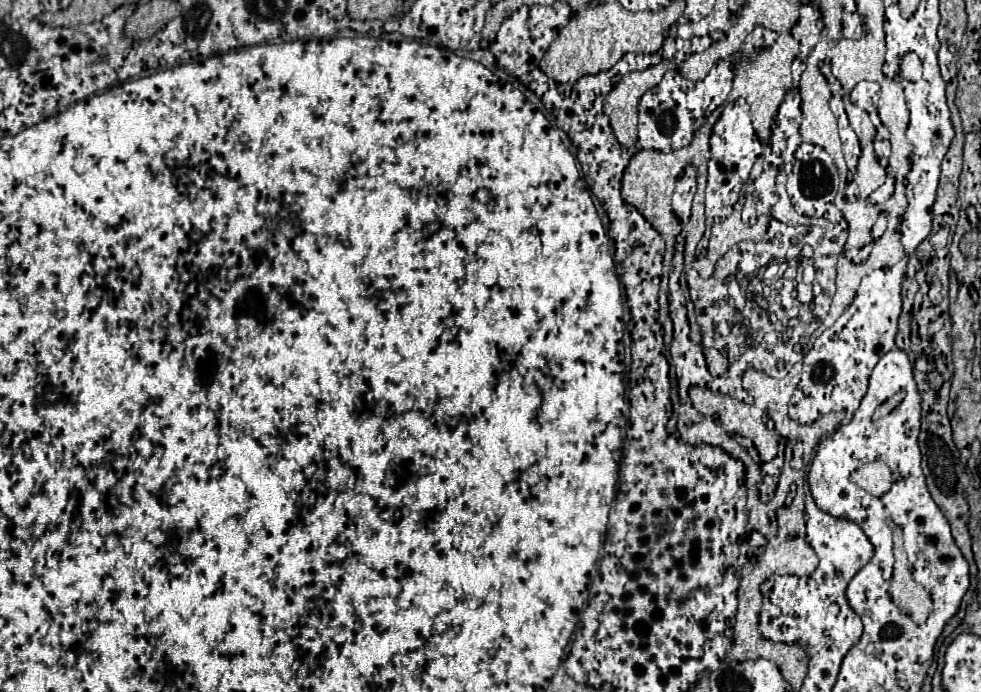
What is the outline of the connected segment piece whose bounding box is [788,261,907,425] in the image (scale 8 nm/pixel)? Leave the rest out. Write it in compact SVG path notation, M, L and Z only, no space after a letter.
M899 261L889 269L877 269L865 275L845 313L815 339L811 351L803 357L801 381L789 403L788 414L795 421L811 425L833 411L843 411L849 419L853 417L867 391L867 379L877 359L895 347L897 319L901 313L901 283L906 269L907 261Z

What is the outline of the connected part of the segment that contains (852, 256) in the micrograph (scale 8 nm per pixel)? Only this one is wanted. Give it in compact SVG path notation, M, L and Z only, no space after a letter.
M865 245L862 248L851 249L847 253L847 258L854 263L864 263L871 253L872 245Z

